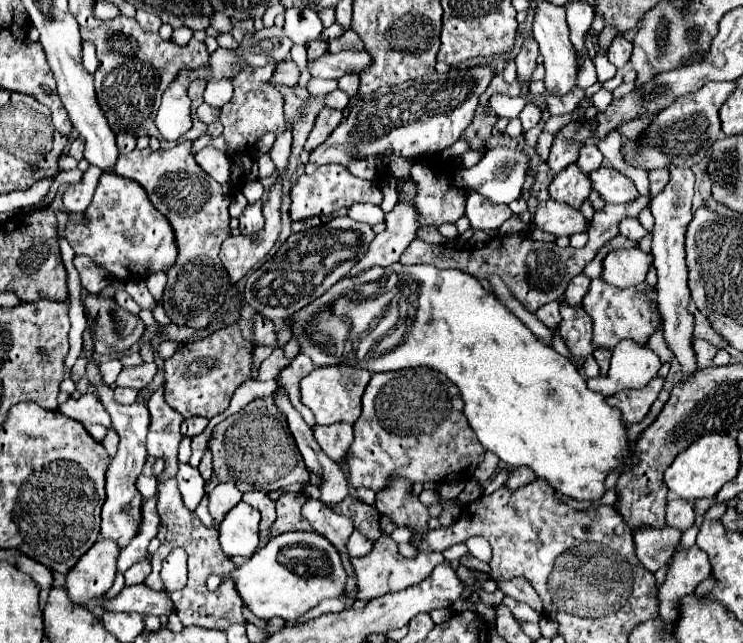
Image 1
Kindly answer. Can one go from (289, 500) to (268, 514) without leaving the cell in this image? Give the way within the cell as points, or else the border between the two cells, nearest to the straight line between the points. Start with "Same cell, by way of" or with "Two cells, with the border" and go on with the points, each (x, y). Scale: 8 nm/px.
Two cells, with the border (269, 538), (270, 527), (272, 526), (272, 523), (274, 523), (277, 517), (277, 513), (275, 510), (275, 501)

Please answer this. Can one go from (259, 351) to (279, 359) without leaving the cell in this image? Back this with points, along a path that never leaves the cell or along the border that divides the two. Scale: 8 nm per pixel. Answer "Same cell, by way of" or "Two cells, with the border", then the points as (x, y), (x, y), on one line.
Two cells, with the border (257, 380), (260, 371), (260, 365), (273, 353), (274, 349)

